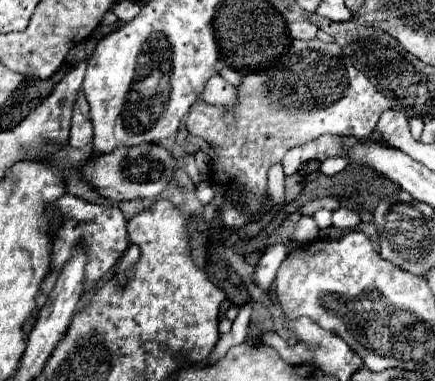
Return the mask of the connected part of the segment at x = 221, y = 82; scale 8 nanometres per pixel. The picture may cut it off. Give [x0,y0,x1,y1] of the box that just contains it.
[201,75,237,105]

